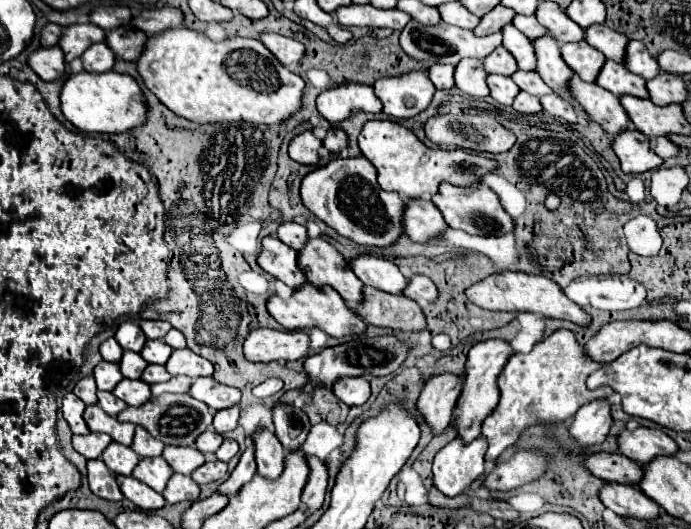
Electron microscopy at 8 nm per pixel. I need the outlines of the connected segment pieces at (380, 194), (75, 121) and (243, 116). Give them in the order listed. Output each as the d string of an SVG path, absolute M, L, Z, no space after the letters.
M366 157L334 159L324 167L314 169L302 179L300 197L304 207L332 227L338 235L352 239L366 247L390 247L404 235L404 207L406 201L384 191L376 181L376 169Z
M108 71L108 73L76 73L70 75L62 87L62 113L64 117L84 133L124 133L144 125L148 119L148 107L142 101L140 83L126 73Z
M186 27L150 35L138 71L170 111L194 123L282 123L302 109L306 89L306 81L284 67L260 39L212 41Z

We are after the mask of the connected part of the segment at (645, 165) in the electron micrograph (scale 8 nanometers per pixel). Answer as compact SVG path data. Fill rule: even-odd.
M636 129L614 135L612 149L620 159L624 173L642 173L662 165L662 159L650 149L646 135L640 135Z

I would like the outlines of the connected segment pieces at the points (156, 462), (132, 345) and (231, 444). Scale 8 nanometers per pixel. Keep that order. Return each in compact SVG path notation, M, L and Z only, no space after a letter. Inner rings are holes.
M152 457L152 459L140 459L138 467L132 471L132 477L150 485L154 491L162 493L172 473L174 473L172 467L168 467L168 463L162 457Z
M122 321L114 337L122 345L122 349L130 349L130 351L136 351L136 353L142 351L144 341L146 341L144 331L140 331L140 327L134 321Z
M224 439L224 443L220 445L220 449L216 451L216 457L220 461L230 461L234 455L238 453L238 443L234 439Z

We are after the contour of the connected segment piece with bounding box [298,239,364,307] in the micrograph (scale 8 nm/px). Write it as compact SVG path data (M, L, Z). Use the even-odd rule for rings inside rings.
M310 239L306 247L298 251L298 265L314 287L328 285L336 289L350 307L362 303L364 283L356 279L348 261L326 239Z

